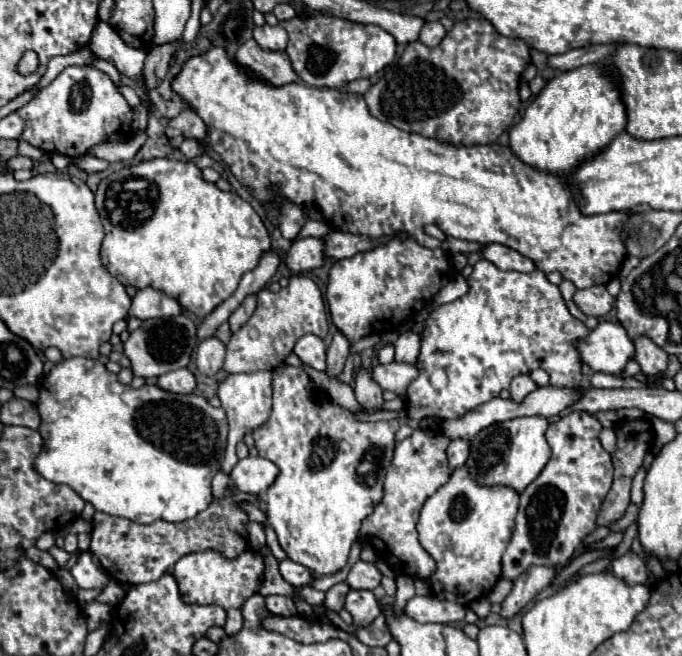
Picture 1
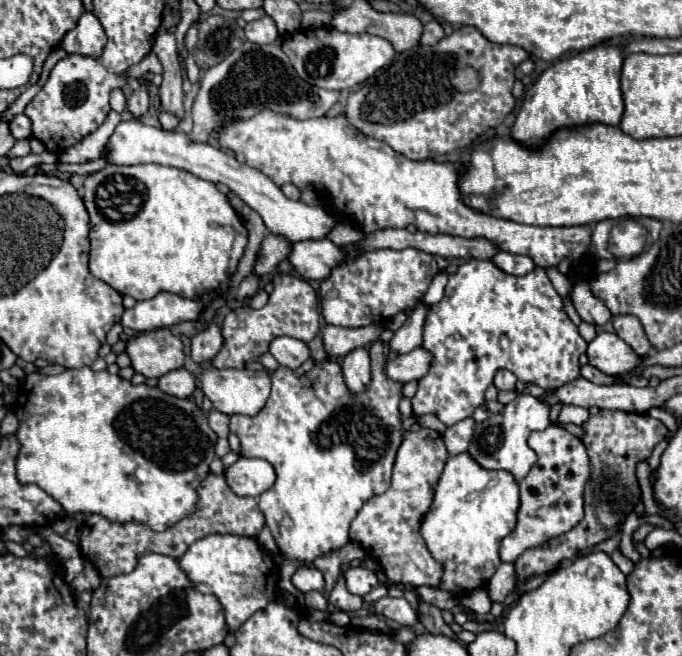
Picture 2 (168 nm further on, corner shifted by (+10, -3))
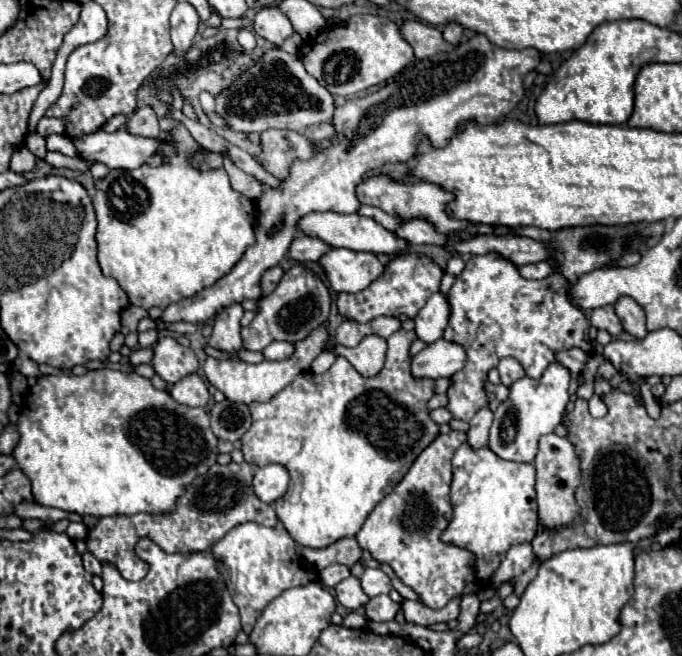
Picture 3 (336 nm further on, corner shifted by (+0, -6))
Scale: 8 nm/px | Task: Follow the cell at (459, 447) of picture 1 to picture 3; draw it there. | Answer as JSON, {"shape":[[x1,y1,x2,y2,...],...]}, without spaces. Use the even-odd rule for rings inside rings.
{"shape":[[480,408,474,418,470,420,470,432,468,432,468,444,472,444,474,448,482,448,488,444,488,430,492,426,492,410]]}

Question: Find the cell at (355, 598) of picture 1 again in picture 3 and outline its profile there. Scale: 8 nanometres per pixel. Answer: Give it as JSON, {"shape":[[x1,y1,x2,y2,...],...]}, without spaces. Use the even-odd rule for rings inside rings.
{"shape":[[346,578,346,580,342,580,340,584,334,586,334,590,336,590,336,600,344,608,348,608,348,610,358,610,358,608,362,608,370,600,366,596,366,592,362,590,358,578]]}

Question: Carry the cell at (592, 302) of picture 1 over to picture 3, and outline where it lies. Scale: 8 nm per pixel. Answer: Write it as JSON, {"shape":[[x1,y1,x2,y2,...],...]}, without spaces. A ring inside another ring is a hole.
{"shape":[[602,306,602,308,596,308,590,316,590,324,600,328,600,330,608,330,612,336,618,336,624,332,622,328,622,322,620,318,616,316,614,308,612,306]]}

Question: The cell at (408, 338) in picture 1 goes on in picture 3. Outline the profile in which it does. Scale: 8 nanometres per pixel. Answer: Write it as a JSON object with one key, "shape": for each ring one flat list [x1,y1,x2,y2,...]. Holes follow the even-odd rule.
{"shape":[[436,292,428,298,426,306,414,318,414,322,416,322,414,330,420,340,424,340,426,344,432,344,438,338,442,338,442,334,448,326,448,318,450,318,448,294]]}

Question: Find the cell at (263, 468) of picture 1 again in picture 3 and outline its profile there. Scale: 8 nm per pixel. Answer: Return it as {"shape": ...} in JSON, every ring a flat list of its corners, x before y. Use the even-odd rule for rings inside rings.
{"shape":[[268,464,268,466,256,468,254,492,262,502,274,504,278,498,286,494,286,490,288,490,288,472,284,466]]}

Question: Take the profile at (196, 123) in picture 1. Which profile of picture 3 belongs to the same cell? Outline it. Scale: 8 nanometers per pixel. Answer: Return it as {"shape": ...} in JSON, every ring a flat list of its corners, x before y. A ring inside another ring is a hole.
{"shape":[[178,2,172,16,170,16,170,34,172,34,172,44,176,54,184,54,196,32,198,32,198,12,190,2]]}

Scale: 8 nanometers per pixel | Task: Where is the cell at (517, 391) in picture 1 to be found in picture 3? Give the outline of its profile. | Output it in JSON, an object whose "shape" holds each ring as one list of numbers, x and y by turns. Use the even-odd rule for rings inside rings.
{"shape":[[502,358,498,364,498,372,500,372,500,382,504,386,512,386,512,380,518,380,520,376,524,376,524,368,516,358]]}

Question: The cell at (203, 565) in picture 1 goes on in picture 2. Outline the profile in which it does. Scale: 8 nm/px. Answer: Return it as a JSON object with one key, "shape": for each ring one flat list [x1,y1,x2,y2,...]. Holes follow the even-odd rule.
{"shape":[[210,535,198,539,178,563,196,591,218,597,220,605,224,607,230,633,234,633,254,611,276,599,278,565,252,537]]}

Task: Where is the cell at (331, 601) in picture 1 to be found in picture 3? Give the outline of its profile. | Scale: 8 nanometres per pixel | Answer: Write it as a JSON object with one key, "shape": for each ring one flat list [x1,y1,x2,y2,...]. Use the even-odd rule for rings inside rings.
{"shape":[[340,538,338,542,326,546,326,548,320,548,320,550,302,548,302,550,300,550,300,556,302,556,312,568,322,570,324,566,334,564,334,562,352,566,352,564,356,564,356,562,362,558,362,550,360,550,360,546,358,546,356,538]]}

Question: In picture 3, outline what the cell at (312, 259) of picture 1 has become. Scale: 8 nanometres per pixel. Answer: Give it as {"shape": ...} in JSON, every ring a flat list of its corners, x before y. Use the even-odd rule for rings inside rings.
{"shape":[[332,248,320,258,330,286,336,292,356,294,368,288,384,274,384,264,370,252,352,252,346,248]]}

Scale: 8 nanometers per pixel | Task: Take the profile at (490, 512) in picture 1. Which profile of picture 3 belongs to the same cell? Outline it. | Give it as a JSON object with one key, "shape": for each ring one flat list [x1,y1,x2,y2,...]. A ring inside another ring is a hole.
{"shape":[[464,442,452,458,452,506,454,518,442,532,442,540,470,550,476,556,476,578,486,586,514,544,530,542,538,532,534,464,498,458,488,446,474,450]]}

